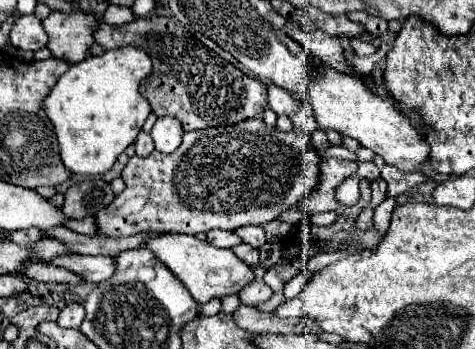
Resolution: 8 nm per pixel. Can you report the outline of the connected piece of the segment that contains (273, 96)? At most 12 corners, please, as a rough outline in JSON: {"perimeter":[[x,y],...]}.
{"perimeter":[[268,86],[268,106],[278,116],[300,110],[298,100],[282,88]]}

